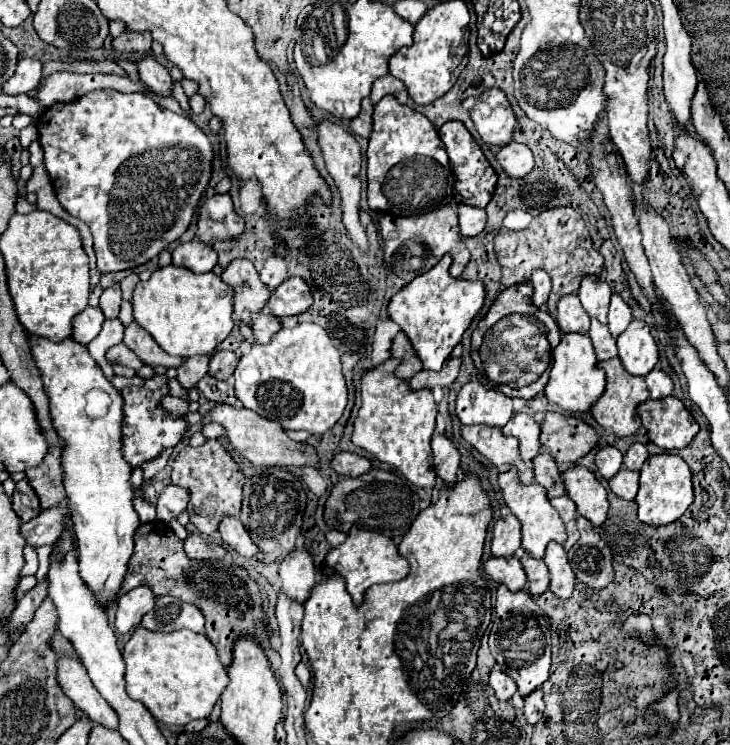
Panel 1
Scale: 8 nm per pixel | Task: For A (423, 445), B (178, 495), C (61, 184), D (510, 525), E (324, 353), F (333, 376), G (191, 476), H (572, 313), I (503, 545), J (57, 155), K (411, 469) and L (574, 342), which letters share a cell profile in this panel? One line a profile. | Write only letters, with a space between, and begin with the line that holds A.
A K
B
C J
D I
E F
G
H
L

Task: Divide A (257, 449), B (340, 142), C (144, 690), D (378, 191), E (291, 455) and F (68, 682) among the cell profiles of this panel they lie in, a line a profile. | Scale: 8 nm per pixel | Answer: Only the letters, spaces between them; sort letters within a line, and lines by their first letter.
A E
B
C
D
F

